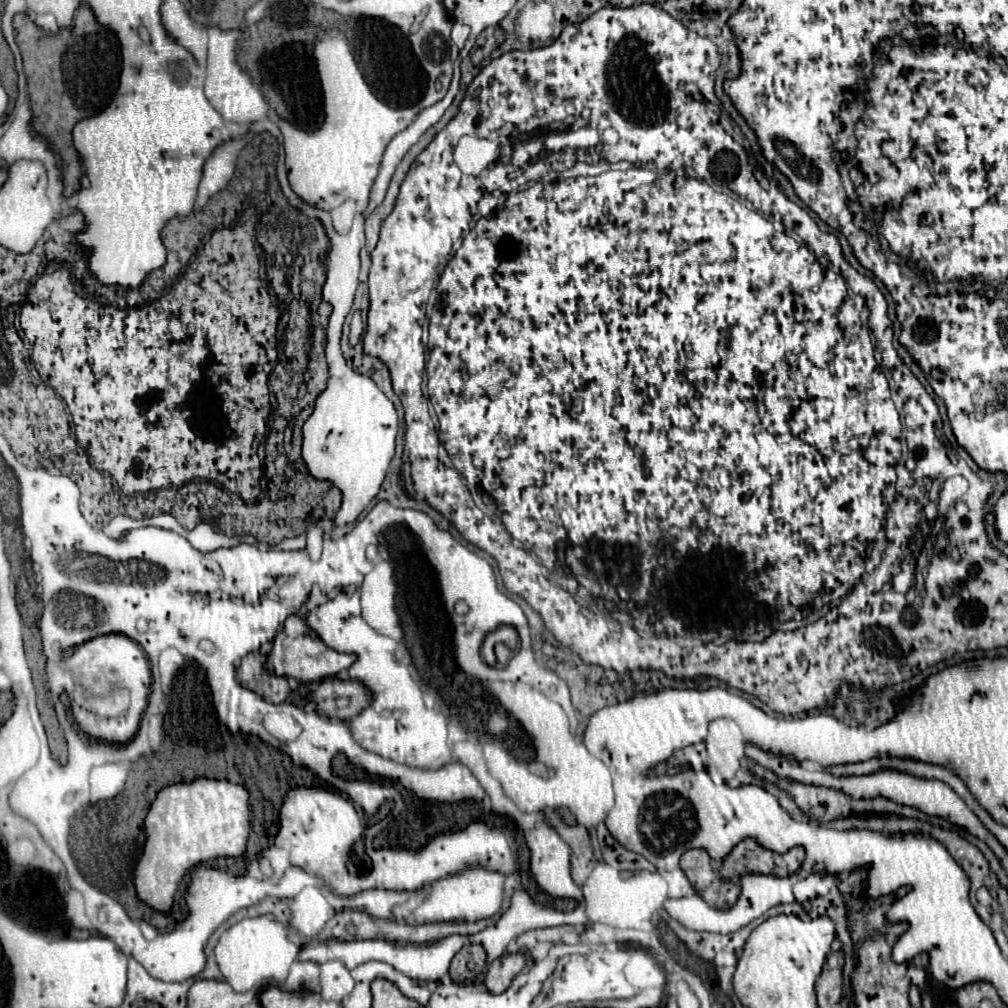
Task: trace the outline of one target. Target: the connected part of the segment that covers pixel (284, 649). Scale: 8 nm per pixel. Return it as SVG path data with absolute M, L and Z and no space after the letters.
M289 616L289 618L285 620L283 628L279 630L279 634L273 638L273 648L271 648L271 652L267 654L267 660L265 660L265 670L271 672L271 674L275 674L275 676L295 678L295 680L299 680L299 682L319 682L319 680L323 680L323 678L327 678L327 676L335 676L335 674L339 674L341 670L345 670L347 666L351 666L351 664L347 664L347 662L353 662L353 658L349 660L349 658L345 658L343 654L335 652L333 648L325 646L325 644L319 640L319 636L315 636L315 632L305 624L303 618L299 618L299 616Z

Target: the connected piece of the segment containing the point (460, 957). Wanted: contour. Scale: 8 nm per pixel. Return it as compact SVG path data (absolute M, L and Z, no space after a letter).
M467 944L461 948L461 952L455 954L449 976L453 982L463 980L475 980L485 968L485 950L479 944Z

